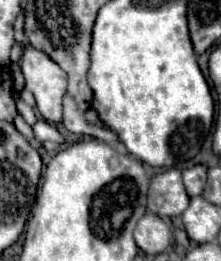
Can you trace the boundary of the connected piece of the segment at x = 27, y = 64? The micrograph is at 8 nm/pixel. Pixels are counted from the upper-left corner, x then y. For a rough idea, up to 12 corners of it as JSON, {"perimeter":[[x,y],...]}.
{"perimeter":[[25,48],[19,66],[41,116],[59,124],[67,74]]}

